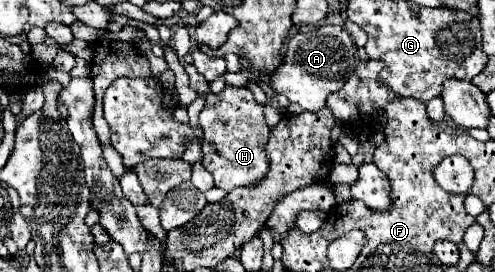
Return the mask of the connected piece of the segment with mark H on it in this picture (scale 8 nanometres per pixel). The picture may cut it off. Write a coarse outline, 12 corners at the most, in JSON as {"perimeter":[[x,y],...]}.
{"perimeter":[[251,90],[205,94],[201,164],[231,192],[267,174],[271,128]]}

